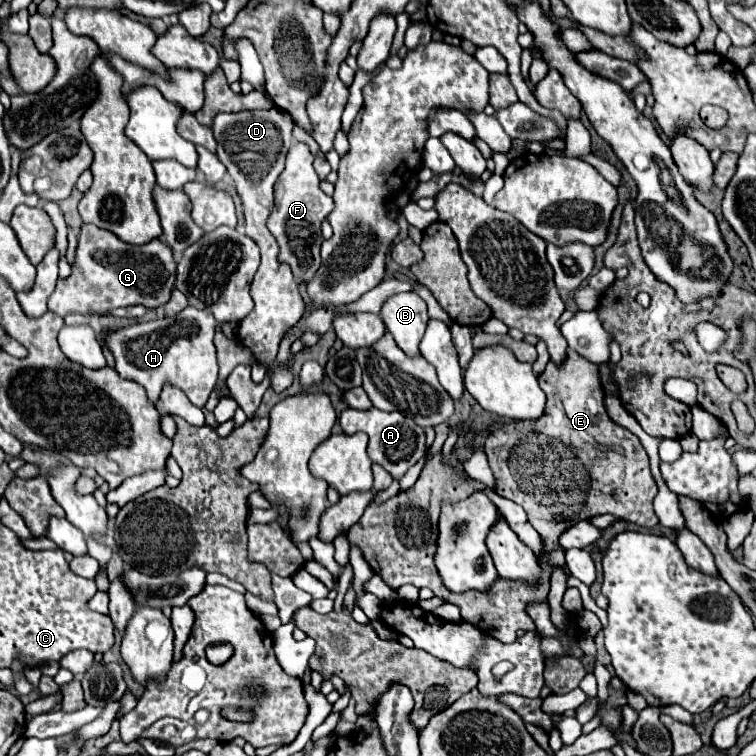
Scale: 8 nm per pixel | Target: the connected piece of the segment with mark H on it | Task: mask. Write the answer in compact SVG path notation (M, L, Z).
M187 307L181 313L157 321L137 321L125 327L111 329L105 335L105 345L115 357L115 371L145 387L149 401L159 397L163 383L171 383L193 401L197 407L205 407L215 383L217 383L217 355L213 345L215 317L207 309Z

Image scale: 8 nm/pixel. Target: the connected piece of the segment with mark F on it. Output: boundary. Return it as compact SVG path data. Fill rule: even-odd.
M295 143L287 153L283 173L275 183L275 211L267 219L267 227L279 245L279 263L287 263L297 283L309 283L321 263L321 223L331 213L333 201L319 189L319 177L313 169L313 155L305 143Z

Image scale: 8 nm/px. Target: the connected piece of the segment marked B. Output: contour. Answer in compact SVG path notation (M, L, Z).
M417 293L391 295L381 307L381 319L387 331L393 335L395 343L407 353L419 353L419 341L425 333L429 315L427 305Z

